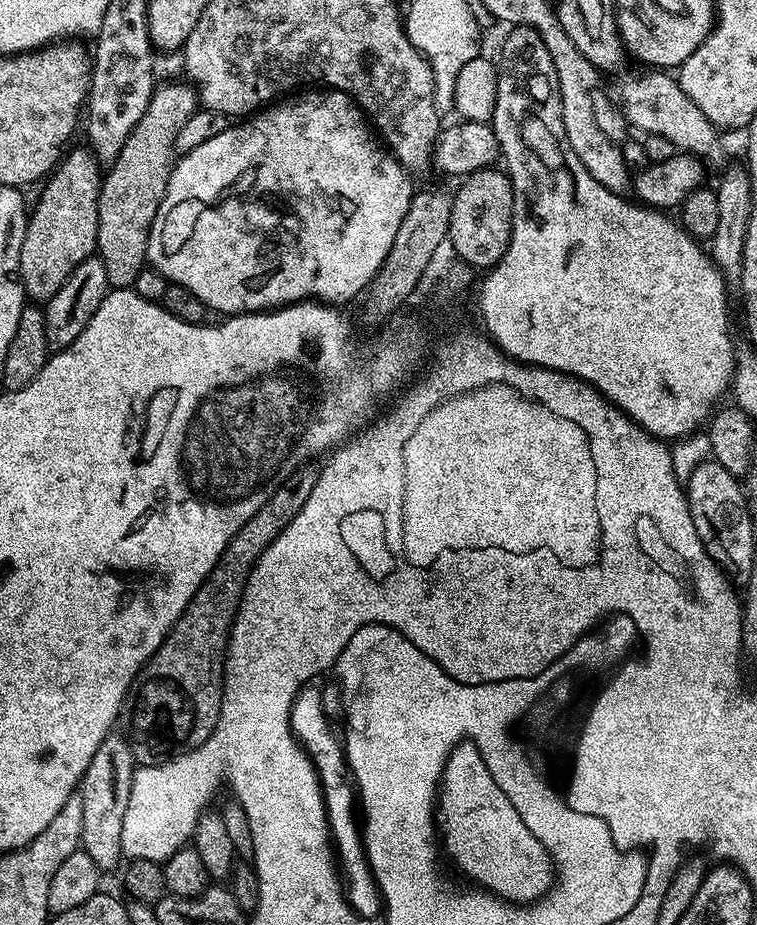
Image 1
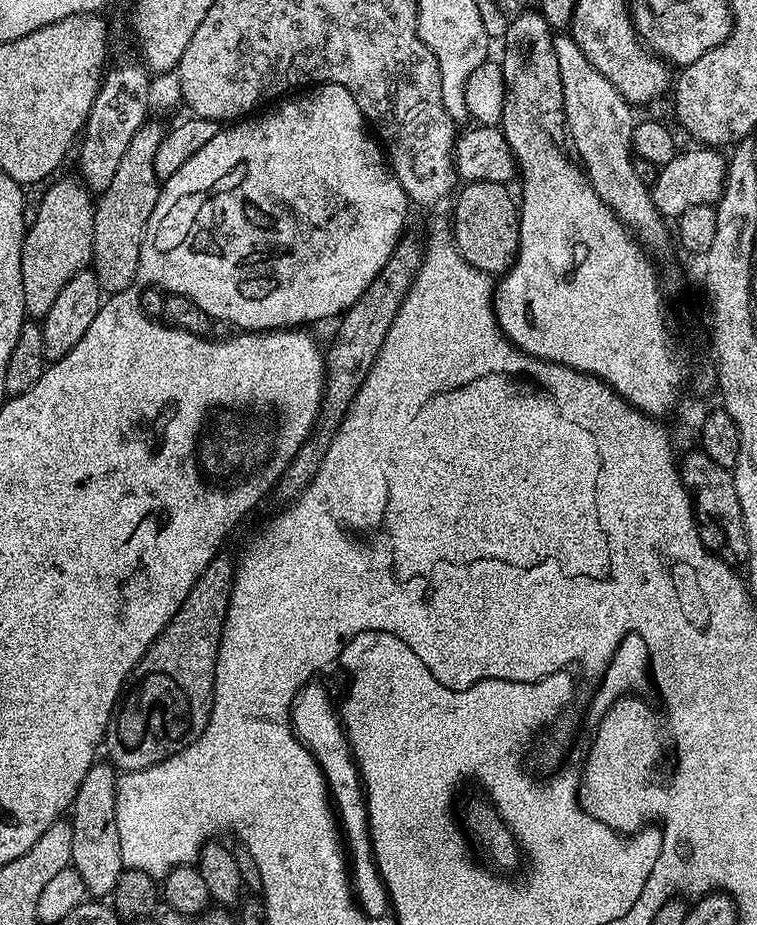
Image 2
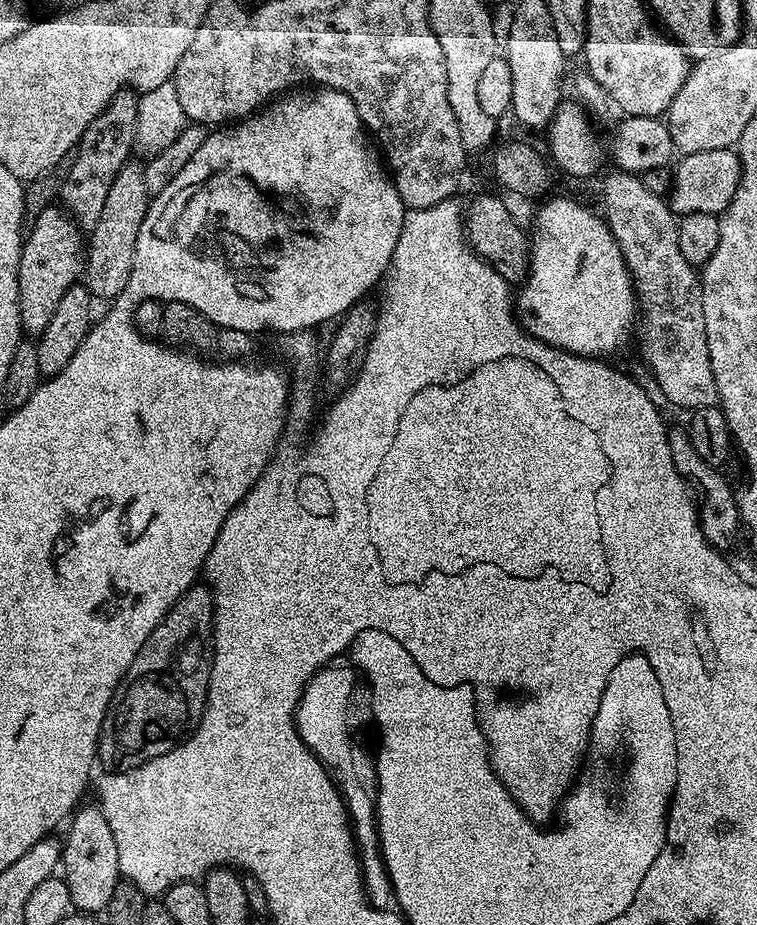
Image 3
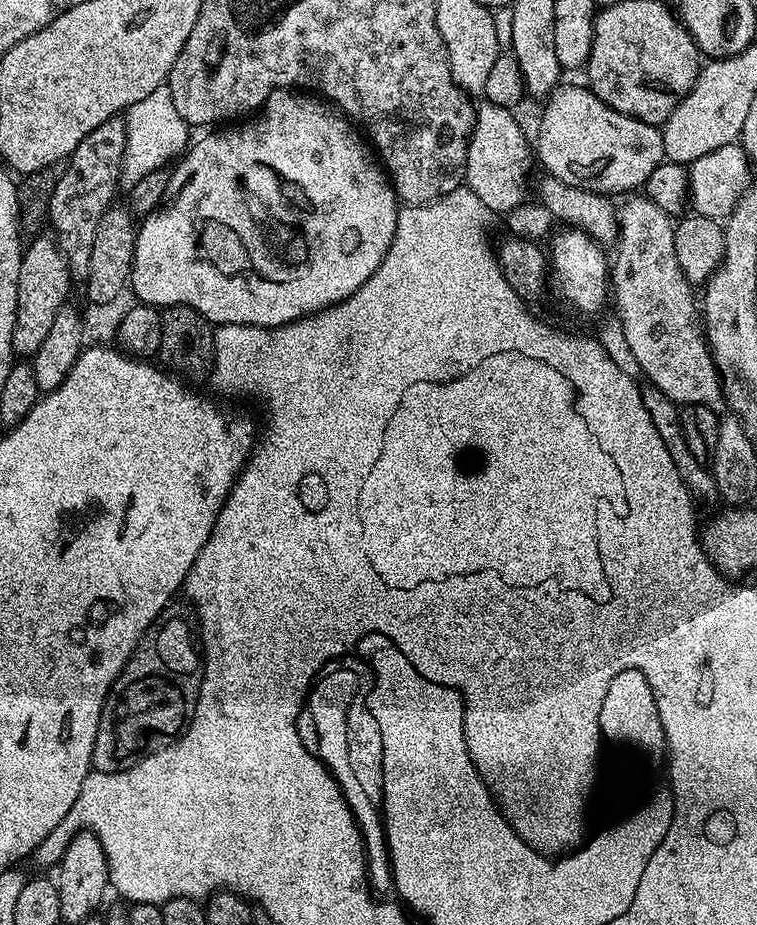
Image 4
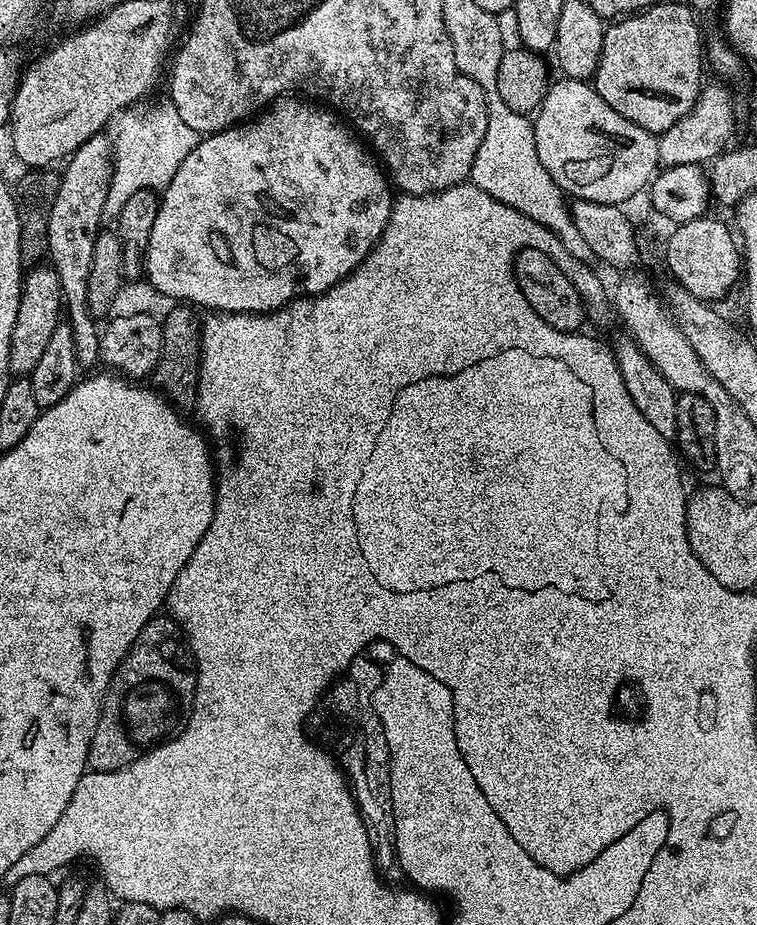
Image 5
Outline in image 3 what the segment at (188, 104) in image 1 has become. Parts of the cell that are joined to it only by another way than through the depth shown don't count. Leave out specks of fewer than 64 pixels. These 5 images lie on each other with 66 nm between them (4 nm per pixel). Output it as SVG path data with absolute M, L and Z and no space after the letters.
M135 162L125 164L118 178L114 178L114 186L110 186L110 194L106 194L102 214L98 214L98 222L90 229L86 240L86 263L82 280L97 301L111 302L123 297L126 282L130 282L130 270L134 266L134 246L138 246L138 230L142 230L149 203L143 167Z

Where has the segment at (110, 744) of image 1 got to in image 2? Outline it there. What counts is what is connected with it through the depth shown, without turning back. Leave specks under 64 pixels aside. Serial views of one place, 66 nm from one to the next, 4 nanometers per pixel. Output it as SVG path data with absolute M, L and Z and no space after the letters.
M111 763L93 764L86 778L82 778L82 786L78 786L78 794L70 809L70 823L74 834L71 867L84 877L84 884L89 893L96 898L104 898L111 894L125 869L116 821L117 779L117 769Z

